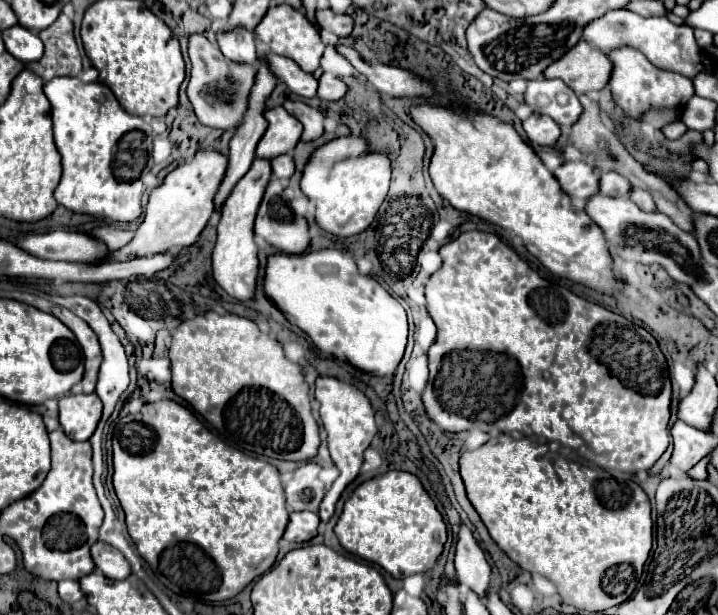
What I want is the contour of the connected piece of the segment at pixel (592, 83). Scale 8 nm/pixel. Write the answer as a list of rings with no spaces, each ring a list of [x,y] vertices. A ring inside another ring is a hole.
[[[580,40],[562,60],[556,60],[546,68],[546,78],[560,78],[576,94],[586,94],[592,90],[602,90],[610,82],[612,64],[608,54]]]

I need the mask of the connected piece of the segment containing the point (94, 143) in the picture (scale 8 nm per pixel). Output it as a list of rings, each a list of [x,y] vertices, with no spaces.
[[[54,78],[44,84],[44,92],[52,104],[54,140],[56,140],[56,148],[62,156],[62,168],[64,168],[62,180],[54,192],[54,198],[58,200],[58,204],[62,204],[64,208],[68,208],[72,212],[102,216],[102,218],[110,218],[114,222],[136,220],[142,214],[140,198],[144,192],[144,188],[136,188],[136,186],[144,186],[144,184],[128,184],[128,182],[116,180],[112,174],[112,160],[114,160],[114,148],[126,132],[142,130],[142,132],[150,134],[152,132],[150,124],[146,124],[146,120],[140,116],[132,116],[132,114],[124,112],[124,108],[118,104],[118,100],[110,92],[110,88],[104,86],[102,82],[84,84],[78,78]]]

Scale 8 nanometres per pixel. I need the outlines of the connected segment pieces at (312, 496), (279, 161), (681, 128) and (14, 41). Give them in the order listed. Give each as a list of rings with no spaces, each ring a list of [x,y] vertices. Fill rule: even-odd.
[[[314,462],[302,464],[294,472],[292,480],[284,488],[286,504],[288,504],[290,512],[296,512],[296,510],[318,512],[320,502],[326,494],[326,486],[324,486],[324,482],[320,482],[318,472],[320,472],[320,466]]]
[[[290,154],[276,156],[274,160],[270,160],[270,164],[272,164],[272,178],[288,180],[294,174],[294,160]]]
[[[682,122],[671,123],[662,128],[664,136],[670,140],[678,140],[686,130],[688,128]]]
[[[16,24],[14,28],[6,28],[2,32],[2,38],[4,38],[6,50],[16,60],[28,64],[28,62],[36,62],[36,60],[42,58],[44,44],[42,44],[42,40],[38,38],[36,32],[30,32],[28,28]]]

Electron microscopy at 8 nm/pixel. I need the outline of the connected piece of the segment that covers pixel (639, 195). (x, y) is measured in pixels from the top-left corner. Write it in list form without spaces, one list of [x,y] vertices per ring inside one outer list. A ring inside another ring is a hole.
[[[632,188],[632,192],[630,192],[630,198],[640,206],[640,208],[644,208],[646,212],[654,212],[656,210],[656,206],[654,206],[654,200],[652,200],[652,196],[646,192],[646,190],[640,190],[640,188]]]

